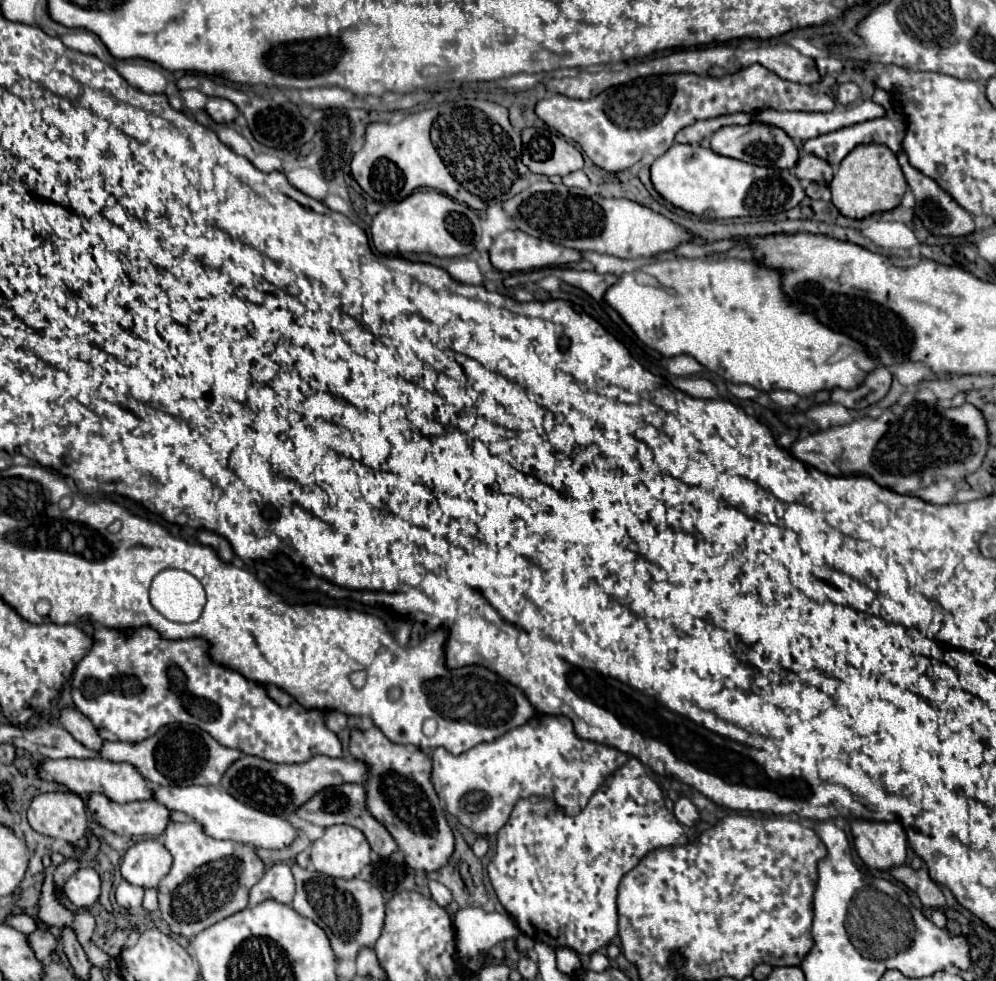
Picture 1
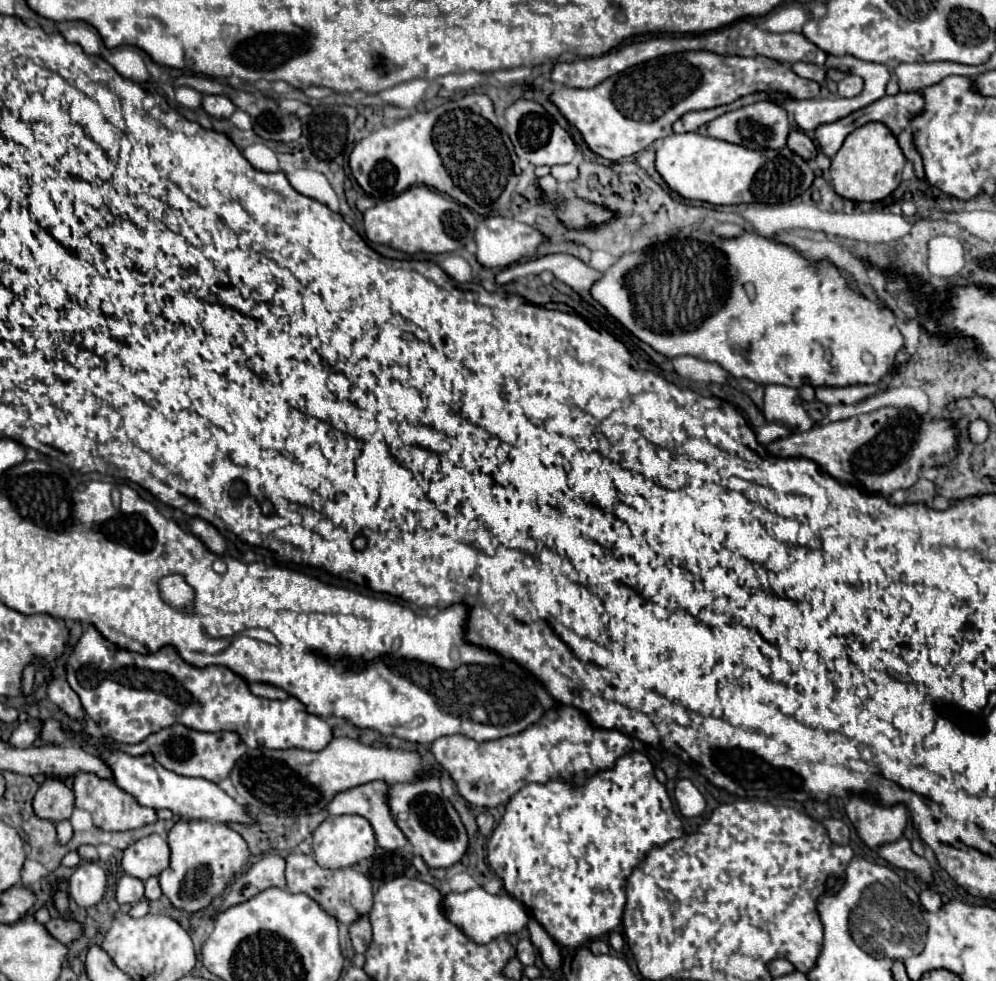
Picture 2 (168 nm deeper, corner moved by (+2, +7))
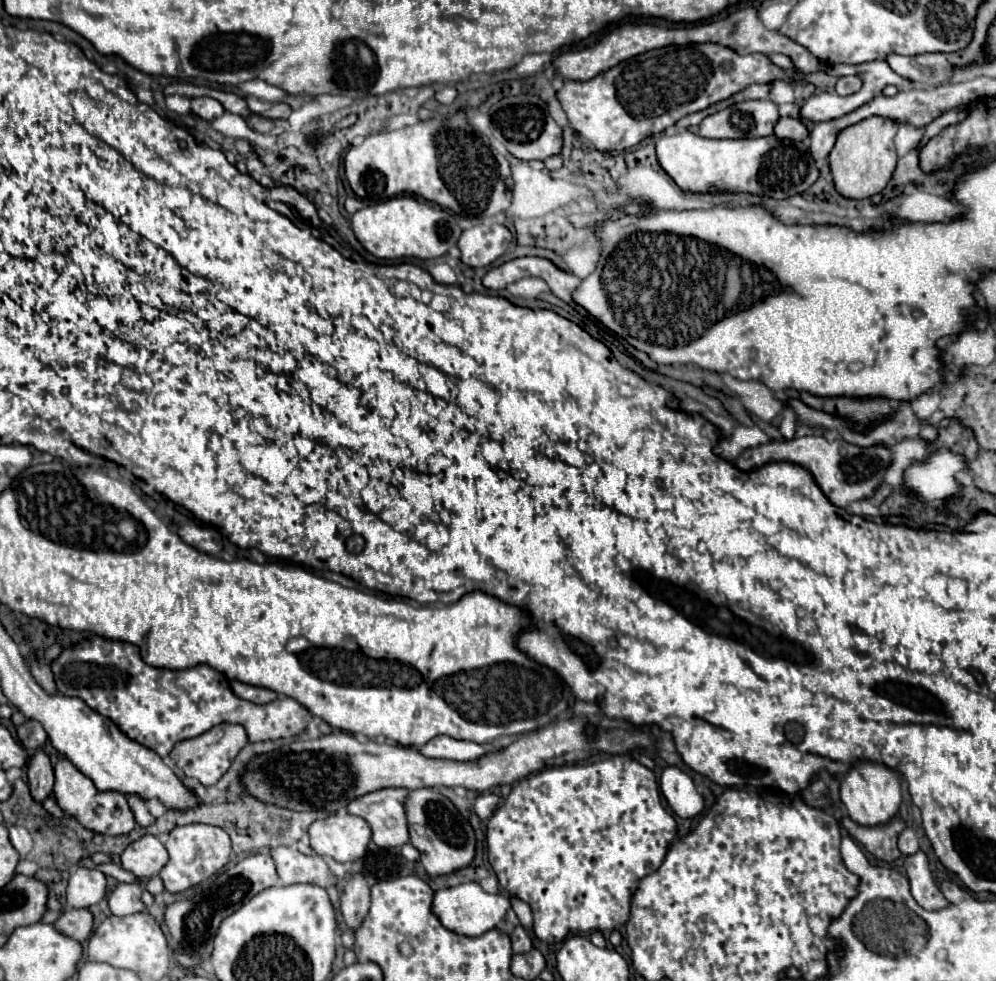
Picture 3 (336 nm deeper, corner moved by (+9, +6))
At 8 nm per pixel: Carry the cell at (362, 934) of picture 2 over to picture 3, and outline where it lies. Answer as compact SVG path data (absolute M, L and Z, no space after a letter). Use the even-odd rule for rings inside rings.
M352 874L346 880L344 892L340 896L340 910L348 928L356 930L366 918L368 908L370 908L370 886L364 874Z

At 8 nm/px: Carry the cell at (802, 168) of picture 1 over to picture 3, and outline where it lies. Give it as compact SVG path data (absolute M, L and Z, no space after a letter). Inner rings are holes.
M780 118L774 126L774 134L778 138L790 138L790 140L804 140L808 136L808 128L800 118Z

